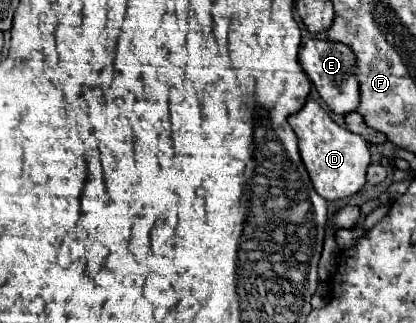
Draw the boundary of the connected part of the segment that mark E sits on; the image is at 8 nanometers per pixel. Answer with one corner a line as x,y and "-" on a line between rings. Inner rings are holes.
310,39
300,51
300,65
316,87
316,91
320,93
320,97
324,99
324,103
330,107
330,111
340,115
356,111
360,103
360,85
354,73
356,55
352,49
348,49
348,45
334,43
328,39

